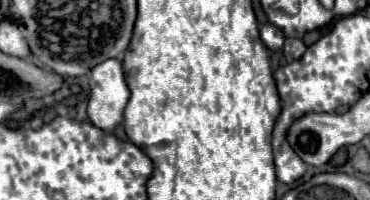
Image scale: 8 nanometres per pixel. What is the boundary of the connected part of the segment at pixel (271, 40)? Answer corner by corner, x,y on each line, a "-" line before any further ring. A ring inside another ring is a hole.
265,24
261,28
261,40
265,42
265,46
269,50
279,50
283,46
283,42
285,42
285,34
283,34
281,28
277,28
273,24

